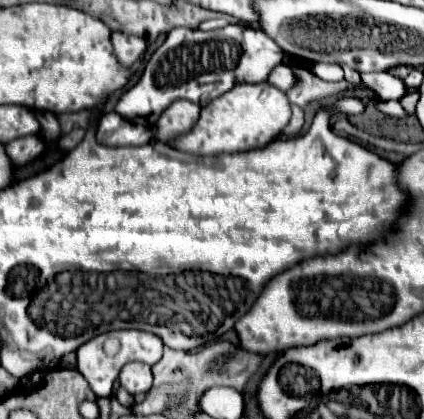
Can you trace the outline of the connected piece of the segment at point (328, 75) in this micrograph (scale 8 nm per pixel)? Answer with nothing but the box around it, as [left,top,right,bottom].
[313,63,344,82]

